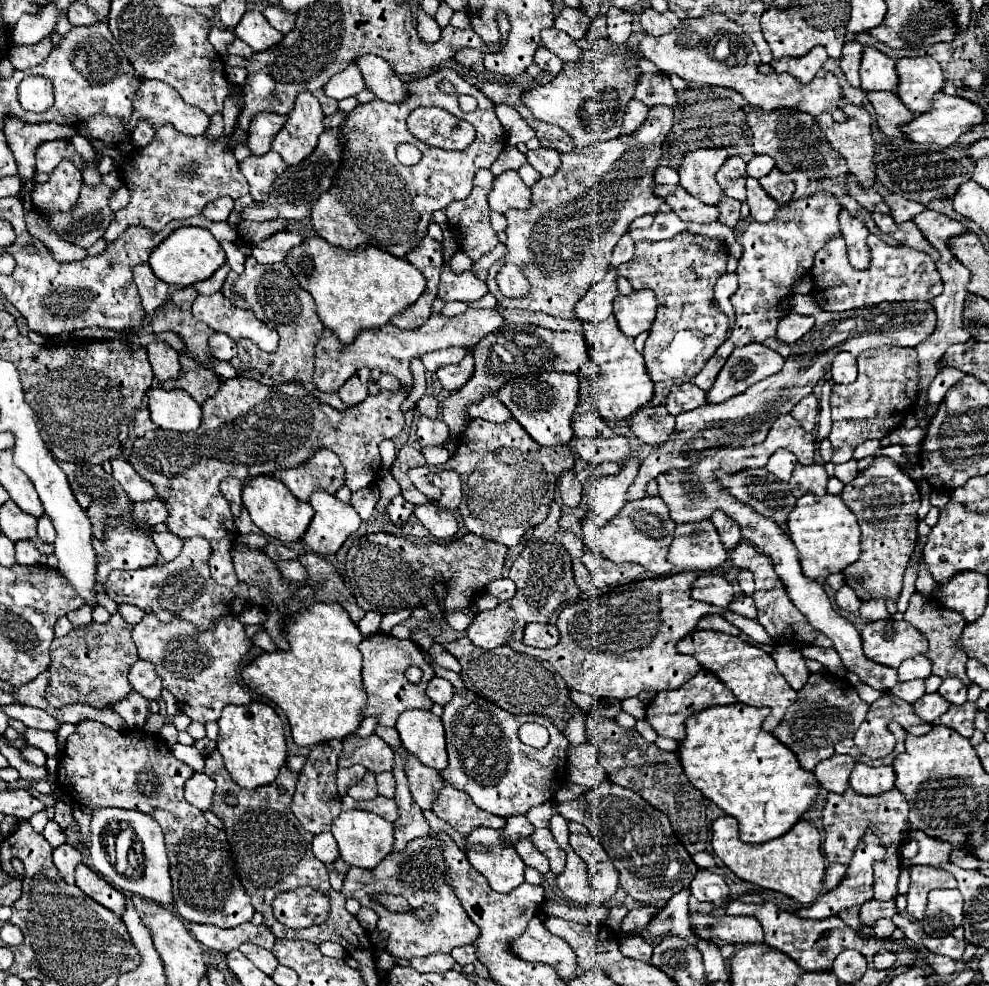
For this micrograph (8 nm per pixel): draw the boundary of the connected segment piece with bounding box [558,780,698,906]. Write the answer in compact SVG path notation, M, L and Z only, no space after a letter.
M604 780L576 800L562 802L558 814L570 822L588 826L590 834L604 846L614 868L620 872L622 888L638 902L664 906L682 886L688 886L698 872L698 866L676 838L668 816L650 806L636 792L610 780Z

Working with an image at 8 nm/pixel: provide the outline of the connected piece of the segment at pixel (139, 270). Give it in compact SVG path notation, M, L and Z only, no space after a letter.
M138 264L134 268L134 284L138 288L138 294L142 298L142 306L146 312L154 312L168 298L170 286L158 280L148 264Z

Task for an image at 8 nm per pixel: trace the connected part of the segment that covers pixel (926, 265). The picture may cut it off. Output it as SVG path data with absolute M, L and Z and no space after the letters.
M842 236L828 240L822 250L814 256L814 266L810 274L814 276L812 298L820 310L844 312L852 308L876 306L880 302L908 302L908 300L934 300L942 294L942 278L934 266L934 260L924 252L908 246L888 246L878 236L868 236L870 266L858 272L848 262L848 250Z

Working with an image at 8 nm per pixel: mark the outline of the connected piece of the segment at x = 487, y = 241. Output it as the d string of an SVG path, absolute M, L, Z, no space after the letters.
M480 168L480 170L476 172L474 188L472 188L470 196L464 198L464 200L460 200L460 202L448 204L448 206L444 208L444 212L446 212L446 216L448 216L448 224L450 224L450 228L454 230L456 240L460 242L460 248L462 248L472 260L478 260L482 254L490 252L490 250L498 244L496 232L494 232L492 226L490 226L490 208L488 208L488 200L486 200L488 192L490 192L490 188L492 188L492 182L494 182L494 174L492 174L490 170L486 170L486 168Z

